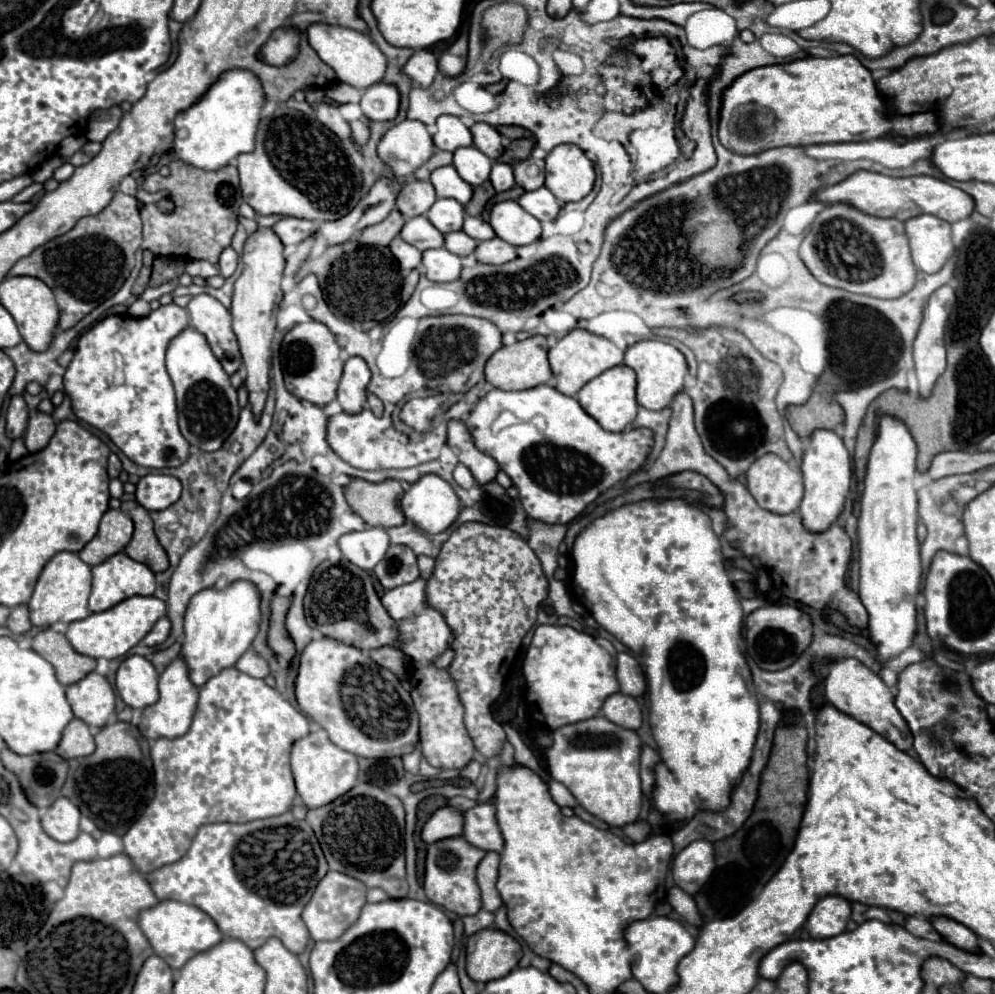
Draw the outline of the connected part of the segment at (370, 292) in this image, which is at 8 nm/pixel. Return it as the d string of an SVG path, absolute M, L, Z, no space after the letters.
M347 241L347 245L333 245L327 247L317 259L305 261L295 275L295 281L301 281L309 273L319 277L325 301L337 317L383 323L401 307L401 273L399 265L391 261L387 247L359 245L357 241Z

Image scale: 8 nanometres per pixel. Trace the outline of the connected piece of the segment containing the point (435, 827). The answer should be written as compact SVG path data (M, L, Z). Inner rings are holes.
M441 807L437 809L431 819L425 823L421 831L421 839L429 845L447 837L457 837L463 833L463 811L455 807Z

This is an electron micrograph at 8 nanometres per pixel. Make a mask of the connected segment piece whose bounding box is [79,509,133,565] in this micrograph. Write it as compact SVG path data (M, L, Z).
M109 509L99 523L97 535L79 551L79 557L87 565L99 565L107 557L121 553L131 541L131 537L133 537L133 521L125 513Z

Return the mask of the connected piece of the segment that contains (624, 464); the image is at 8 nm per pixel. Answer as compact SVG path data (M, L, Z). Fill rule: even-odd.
M537 385L525 391L491 389L477 401L465 425L477 449L491 455L511 477L527 515L549 525L571 523L603 491L641 467L653 447L653 433L647 433L647 429L609 433L581 409L577 399L559 393L551 385ZM501 411L511 411L519 415L519 419L541 415L545 419L545 429L541 431L525 421L509 427L509 431L493 435L491 423Z

